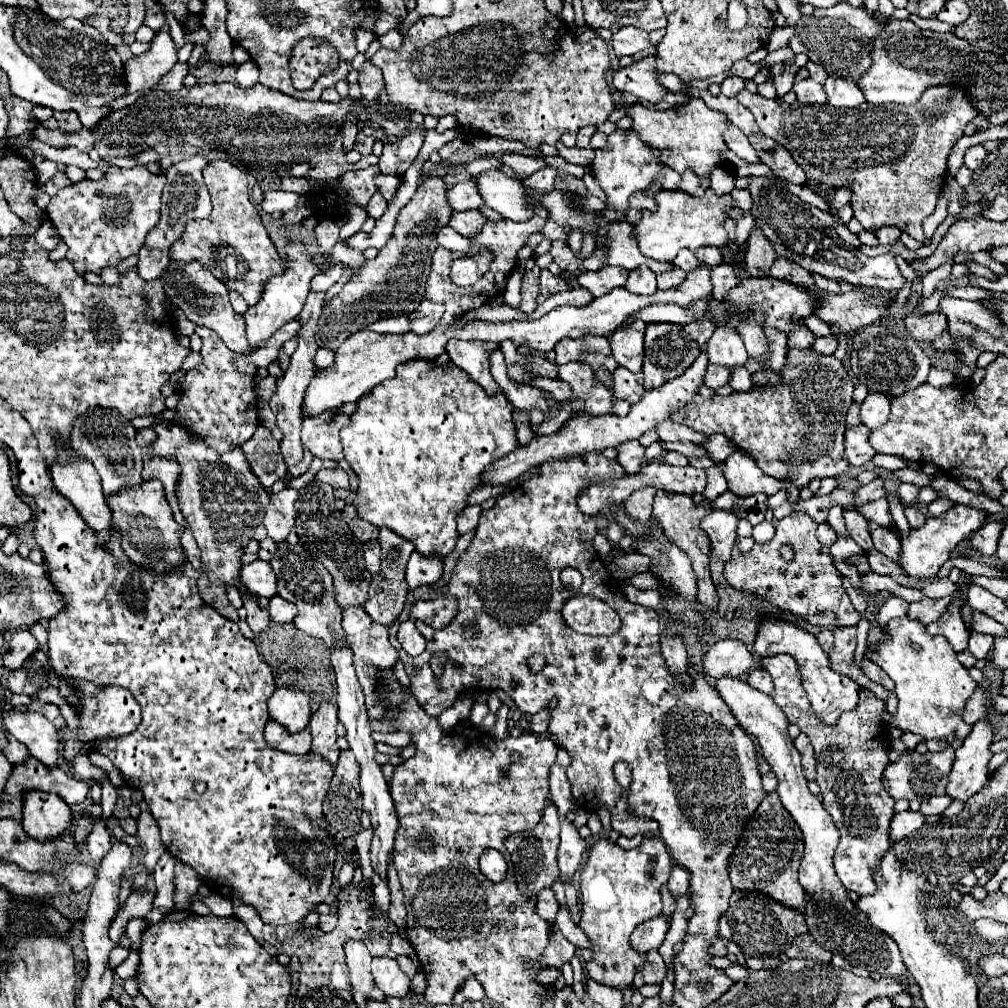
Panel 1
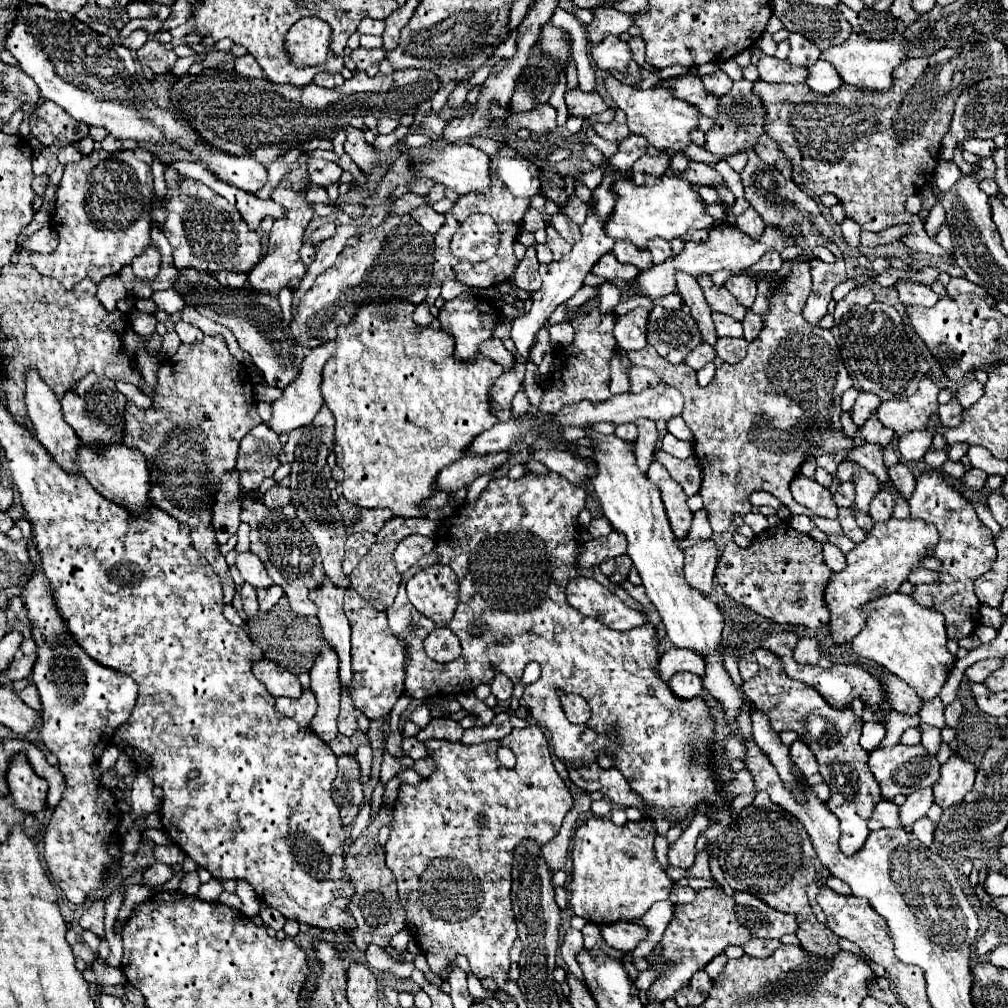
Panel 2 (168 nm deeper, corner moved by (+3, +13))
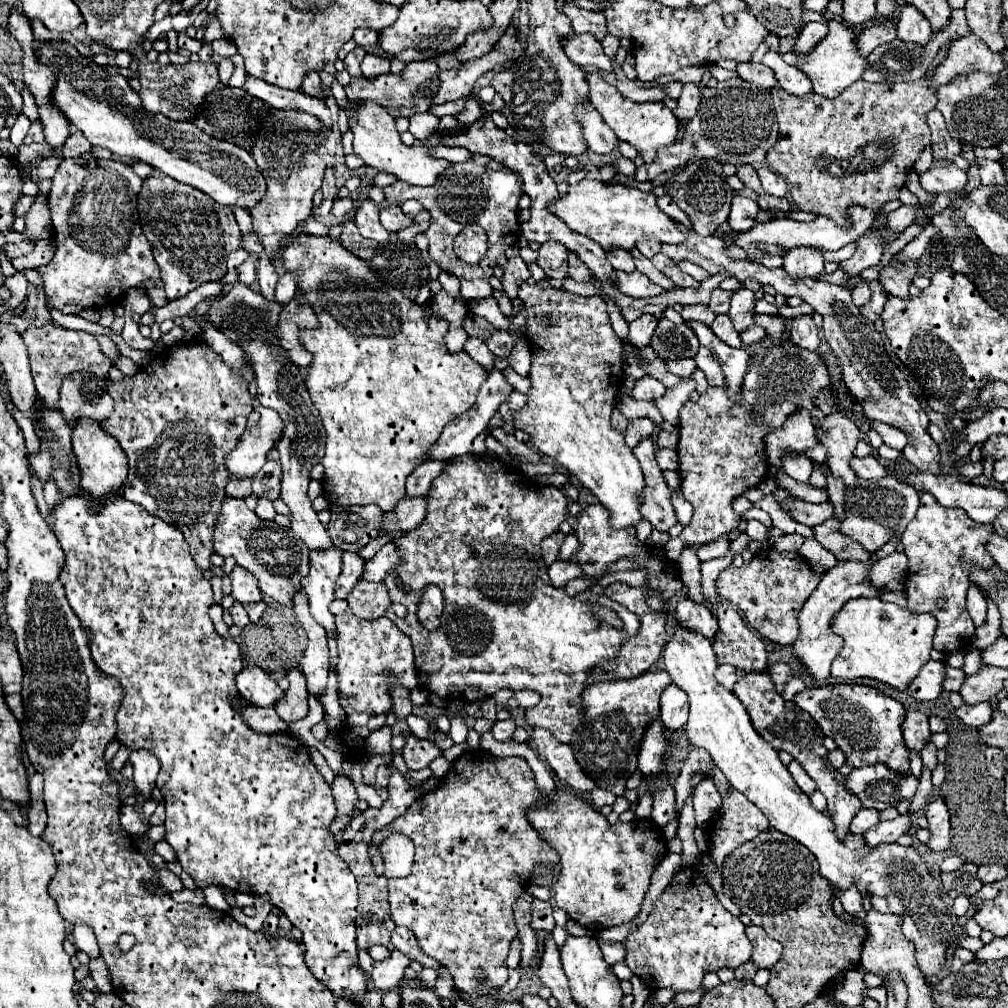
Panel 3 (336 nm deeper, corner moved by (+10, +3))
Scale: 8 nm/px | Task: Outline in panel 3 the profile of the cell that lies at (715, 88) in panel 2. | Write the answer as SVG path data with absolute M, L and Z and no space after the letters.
M686 84L680 98L678 98L678 110L676 110L676 118L692 118L698 112L700 106L700 98L702 98L702 86L700 84Z

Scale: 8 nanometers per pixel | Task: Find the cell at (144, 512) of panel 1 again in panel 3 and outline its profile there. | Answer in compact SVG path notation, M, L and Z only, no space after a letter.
M92 418L78 420L78 424L72 432L72 452L76 456L76 464L80 470L80 486L84 492L88 492L90 496L104 496L104 494L122 490L122 486L126 482L126 474L128 474L126 452Z

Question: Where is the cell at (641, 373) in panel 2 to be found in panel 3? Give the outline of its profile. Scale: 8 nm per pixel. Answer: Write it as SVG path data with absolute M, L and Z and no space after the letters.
M642 378L642 380L636 380L634 384L634 390L632 390L632 398L634 400L656 400L664 394L664 384L656 378Z

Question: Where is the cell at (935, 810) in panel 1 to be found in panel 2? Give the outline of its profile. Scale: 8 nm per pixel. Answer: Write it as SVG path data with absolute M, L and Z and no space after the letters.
M925 788L925 790L917 790L913 794L907 796L907 802L899 808L899 818L903 826L913 826L919 818L923 818L927 814L927 810L933 804L933 790Z

